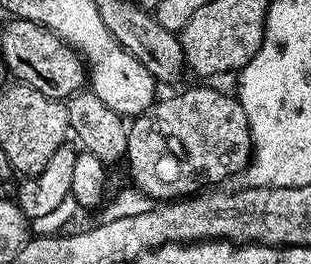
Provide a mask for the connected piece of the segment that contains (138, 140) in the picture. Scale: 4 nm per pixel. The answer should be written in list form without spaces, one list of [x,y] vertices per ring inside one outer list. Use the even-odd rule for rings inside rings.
[[[211,84],[199,85],[203,86],[183,90],[172,98],[160,97],[154,106],[128,125],[125,167],[131,173],[130,181],[152,200],[179,200],[204,188],[218,187],[218,182],[223,182],[234,174],[235,177],[242,175],[251,160],[251,133],[238,97],[231,95],[230,98],[229,95],[214,90]]]

